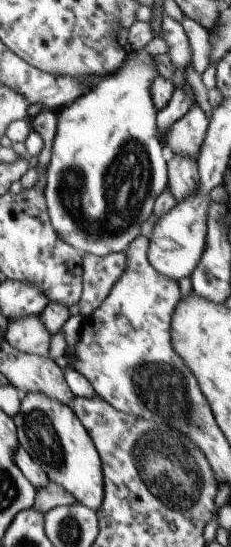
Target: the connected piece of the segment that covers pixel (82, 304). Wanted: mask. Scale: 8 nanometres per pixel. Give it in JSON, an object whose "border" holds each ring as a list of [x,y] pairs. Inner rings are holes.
{"border":[[[125,251],[117,253],[108,253],[104,256],[96,256],[90,253],[82,253],[81,255],[81,295],[78,300],[80,316],[90,314],[109,293],[112,285],[120,278],[124,272],[126,255]]]}

